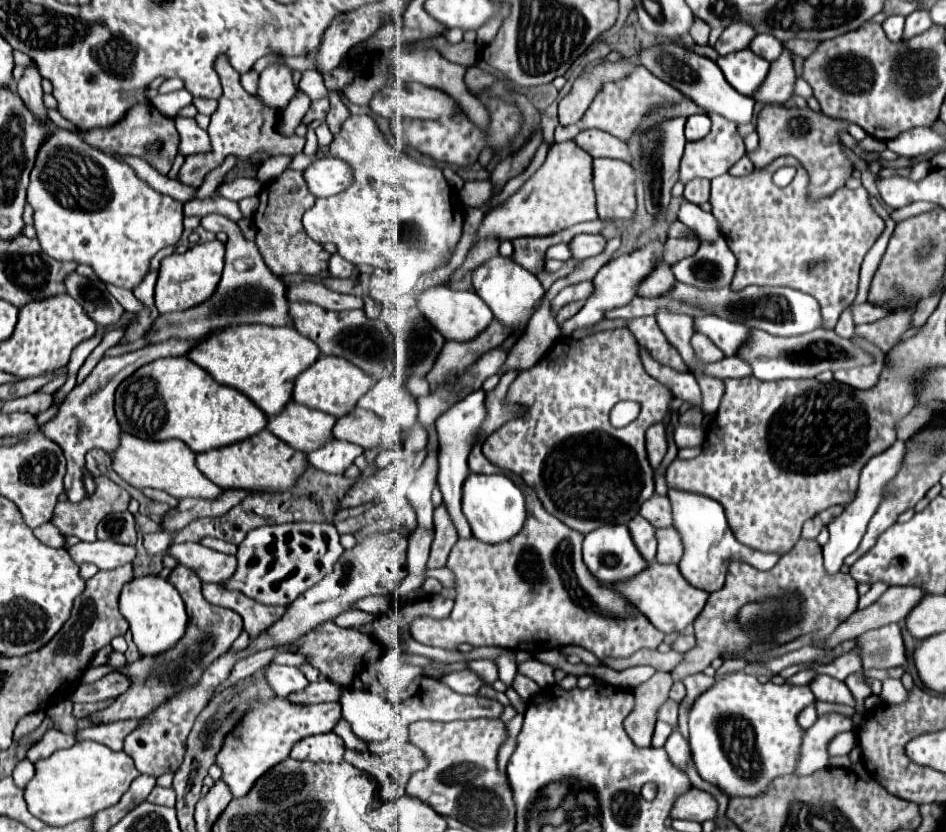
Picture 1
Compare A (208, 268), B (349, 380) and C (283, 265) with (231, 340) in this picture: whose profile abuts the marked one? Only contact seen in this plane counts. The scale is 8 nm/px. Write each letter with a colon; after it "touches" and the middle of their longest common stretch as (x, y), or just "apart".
A: apart
B: touches (299, 375)
C: apart

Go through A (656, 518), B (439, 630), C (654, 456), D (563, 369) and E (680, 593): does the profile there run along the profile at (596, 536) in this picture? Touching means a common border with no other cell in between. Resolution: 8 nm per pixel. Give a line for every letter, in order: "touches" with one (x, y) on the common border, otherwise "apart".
A: apart
B: touches (587, 566)
C: apart
D: touches (629, 533)
E: touches (633, 576)

